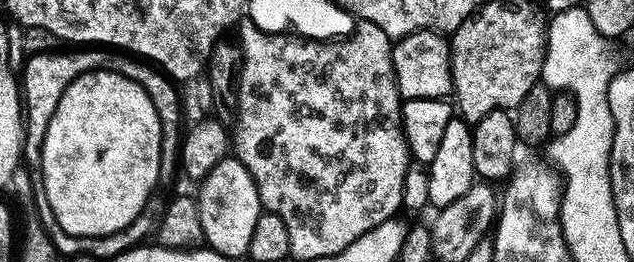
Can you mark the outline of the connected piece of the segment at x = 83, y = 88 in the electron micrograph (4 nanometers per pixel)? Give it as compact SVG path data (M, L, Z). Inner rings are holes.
M86 71L83 75L76 75L75 79L64 89L64 93L54 104L52 121L48 121L47 132L44 133L42 147L42 179L41 194L46 195L46 203L50 206L49 214L54 217L57 227L64 229L64 233L79 235L80 237L99 238L101 235L111 235L128 225L135 223L143 214L146 202L158 183L158 174L162 171L162 119L158 116L159 104L136 81L124 77L118 71Z

